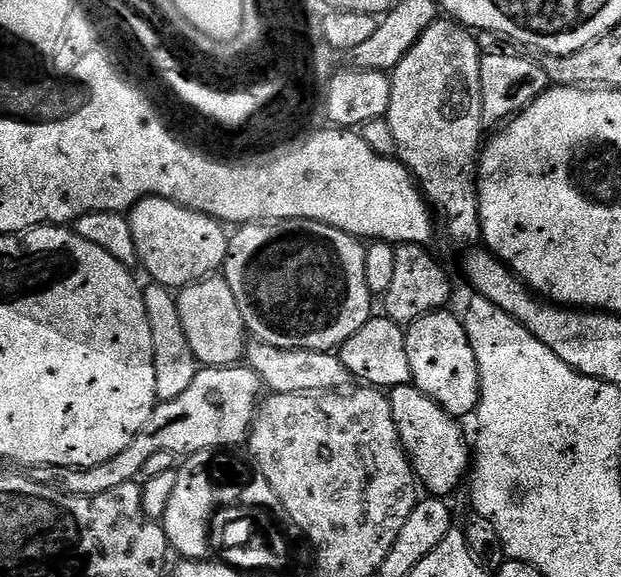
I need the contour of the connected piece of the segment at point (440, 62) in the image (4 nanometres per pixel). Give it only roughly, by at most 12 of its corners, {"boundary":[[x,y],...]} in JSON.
{"boundary":[[437,20],[390,71],[387,123],[459,246],[481,238],[481,49]]}

